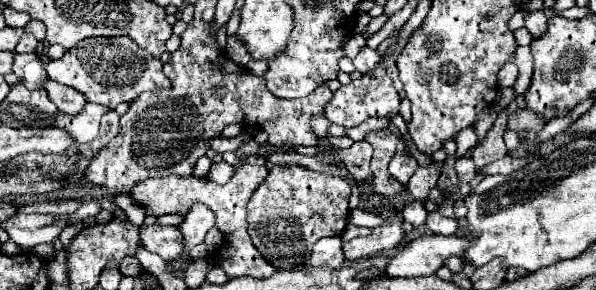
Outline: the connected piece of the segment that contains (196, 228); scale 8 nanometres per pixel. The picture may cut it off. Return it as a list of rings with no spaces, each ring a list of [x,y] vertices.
[[[195,204],[191,206],[191,210],[187,212],[183,224],[179,226],[179,230],[183,232],[183,242],[185,242],[185,252],[183,256],[187,256],[187,252],[201,244],[207,230],[215,226],[215,214],[211,214],[211,210],[207,210],[207,206],[203,204]]]

